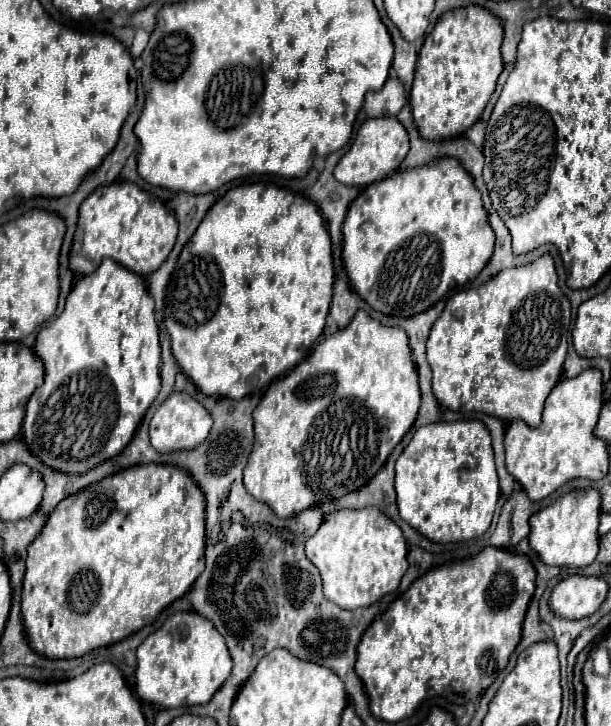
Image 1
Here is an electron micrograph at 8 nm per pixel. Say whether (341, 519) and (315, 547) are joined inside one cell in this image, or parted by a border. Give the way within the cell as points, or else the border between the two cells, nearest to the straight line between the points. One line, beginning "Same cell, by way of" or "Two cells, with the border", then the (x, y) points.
Same cell, by way of (330, 535)

